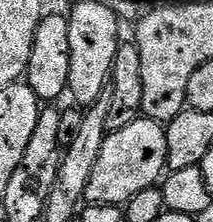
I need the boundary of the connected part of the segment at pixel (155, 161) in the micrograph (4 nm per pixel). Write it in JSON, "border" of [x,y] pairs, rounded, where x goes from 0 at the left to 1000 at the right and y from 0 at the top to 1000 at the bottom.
{"border":[[[676,518],[648,527],[596,554],[577,590],[540,590],[493,622],[484,680],[465,680],[465,716],[446,730],[446,770],[427,770],[427,824],[408,824],[399,905],[423,923],[601,923],[653,860],[714,851],[761,811],[784,761],[779,716],[775,563]]]}

